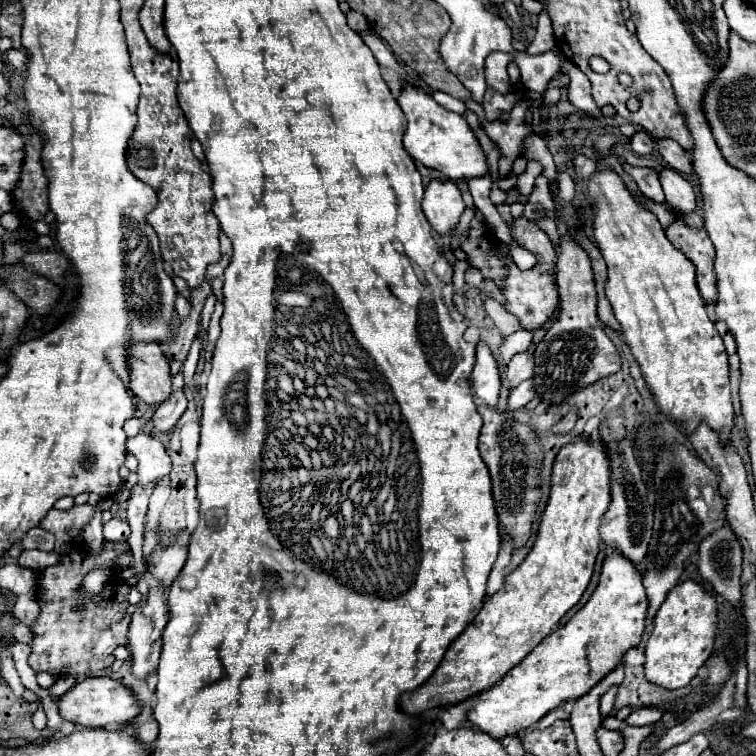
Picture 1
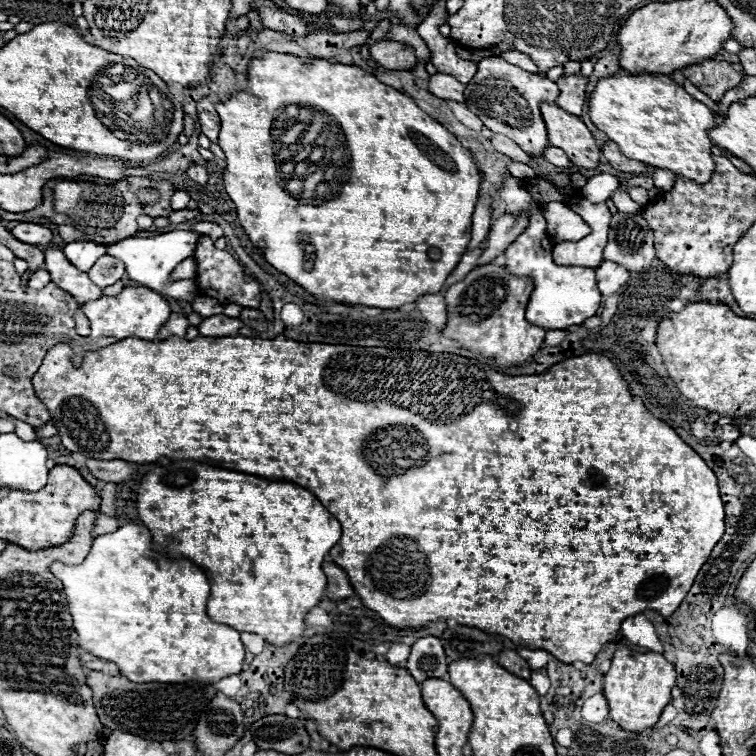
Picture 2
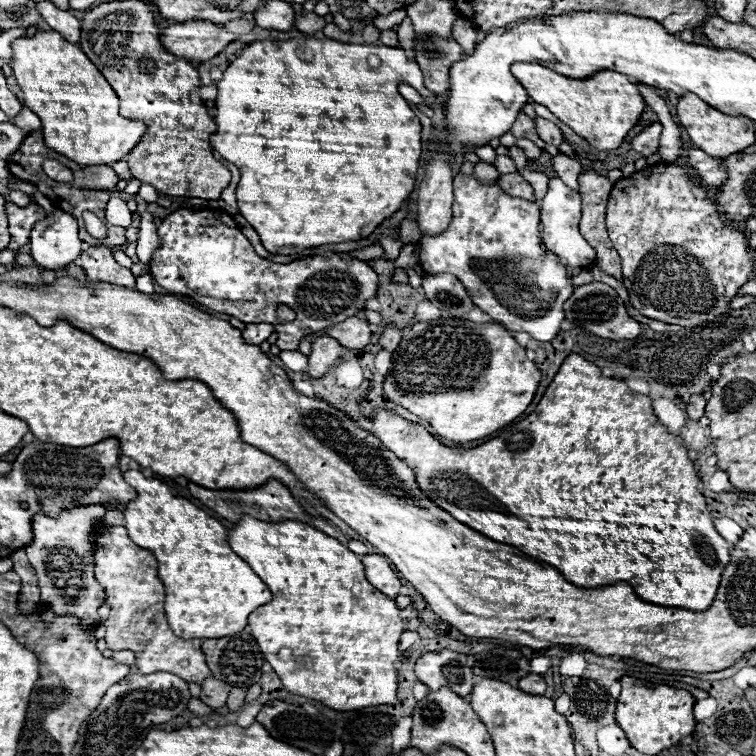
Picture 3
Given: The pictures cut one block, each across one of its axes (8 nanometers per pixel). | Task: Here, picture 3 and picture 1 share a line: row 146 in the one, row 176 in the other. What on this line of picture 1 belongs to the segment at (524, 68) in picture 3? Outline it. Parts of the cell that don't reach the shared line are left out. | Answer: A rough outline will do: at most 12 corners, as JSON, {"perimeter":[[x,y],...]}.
{"perimeter":[[594,174],[606,296],[660,412],[734,422],[694,264],[618,174]]}

